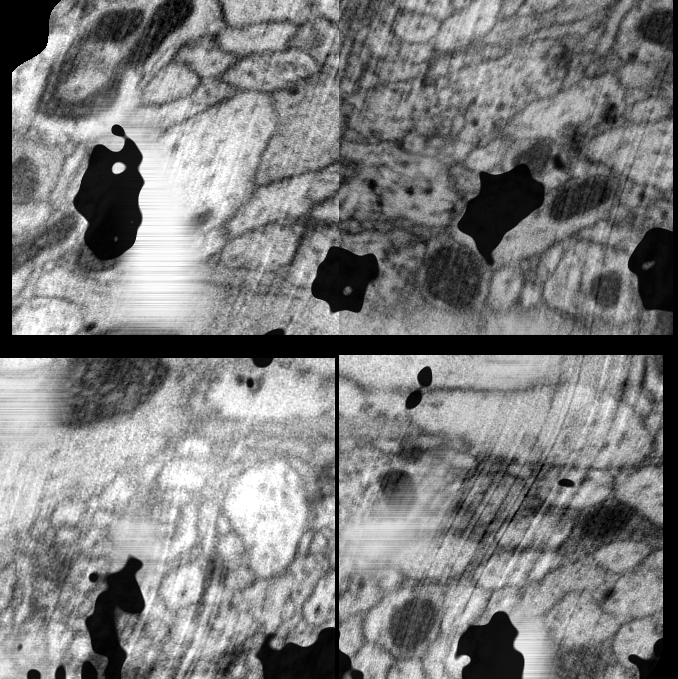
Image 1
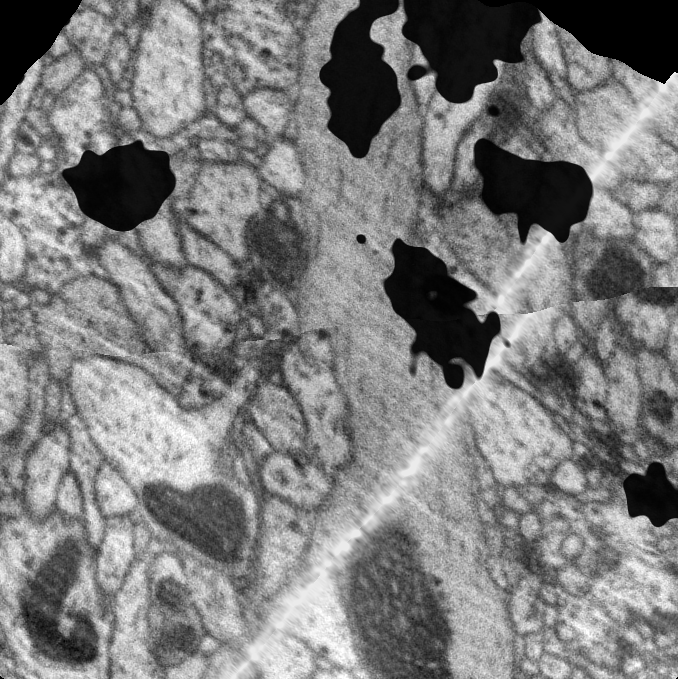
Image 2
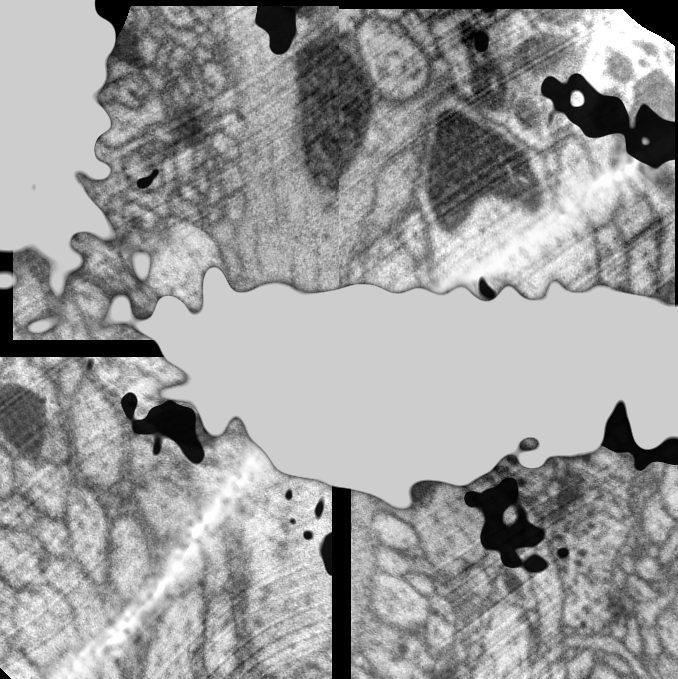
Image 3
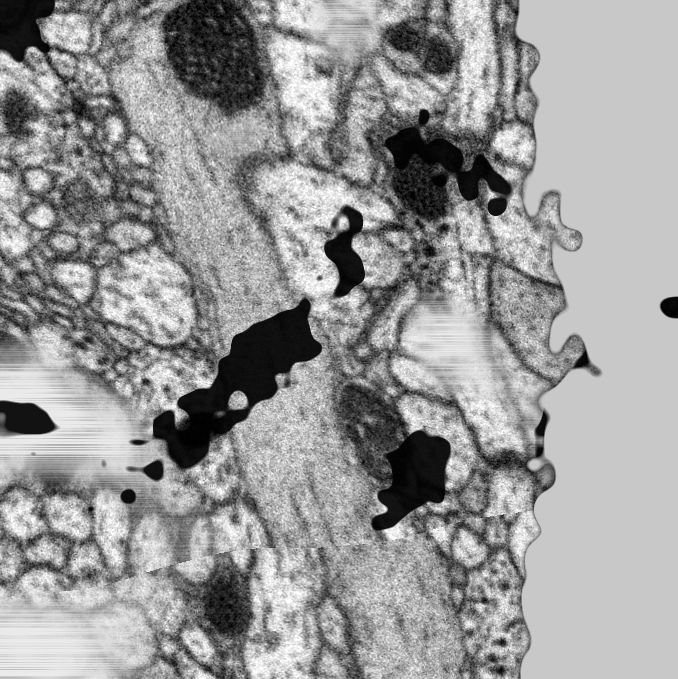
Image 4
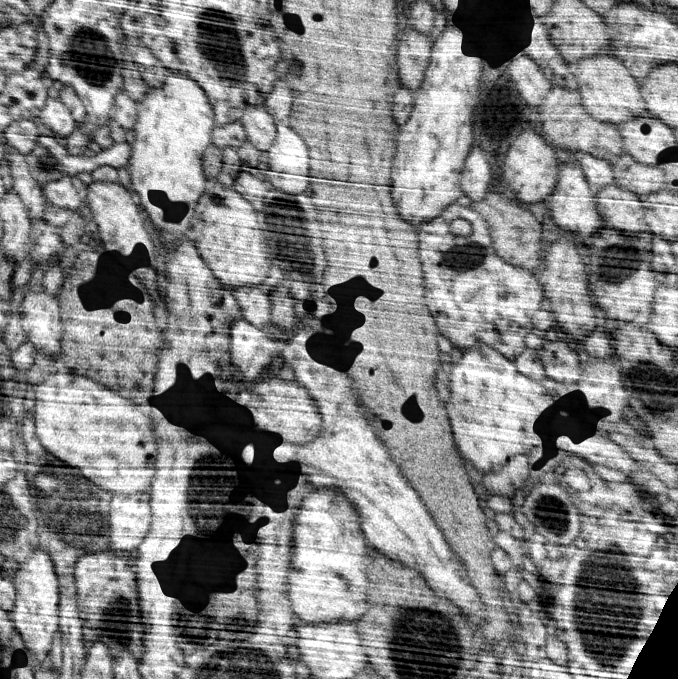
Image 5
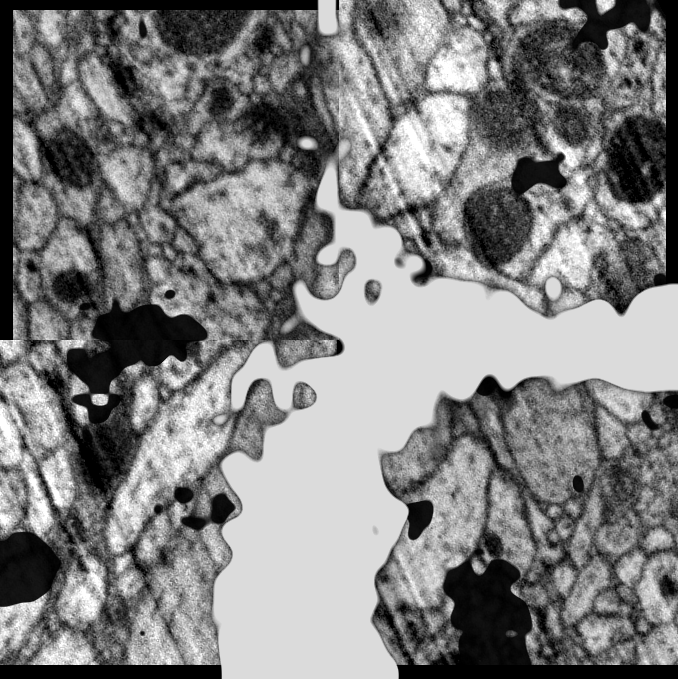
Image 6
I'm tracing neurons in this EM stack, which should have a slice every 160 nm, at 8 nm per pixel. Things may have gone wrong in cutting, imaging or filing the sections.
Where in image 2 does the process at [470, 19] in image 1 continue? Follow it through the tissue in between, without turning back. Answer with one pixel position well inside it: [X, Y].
[10, 268]

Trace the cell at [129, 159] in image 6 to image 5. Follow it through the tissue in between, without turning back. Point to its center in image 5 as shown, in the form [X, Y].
[600, 388]

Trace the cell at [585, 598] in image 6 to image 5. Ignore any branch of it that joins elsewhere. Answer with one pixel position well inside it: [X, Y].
[11, 209]

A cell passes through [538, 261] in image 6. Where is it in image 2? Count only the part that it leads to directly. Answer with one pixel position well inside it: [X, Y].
[114, 495]

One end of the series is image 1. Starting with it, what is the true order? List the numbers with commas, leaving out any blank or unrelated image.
1, 3, 2, 4, 5, 6

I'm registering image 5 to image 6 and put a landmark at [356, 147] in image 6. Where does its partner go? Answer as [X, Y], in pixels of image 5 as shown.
[397, 515]

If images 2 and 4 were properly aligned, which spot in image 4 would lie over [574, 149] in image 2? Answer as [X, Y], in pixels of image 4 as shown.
[149, 606]

